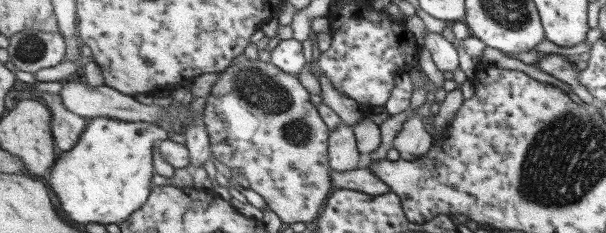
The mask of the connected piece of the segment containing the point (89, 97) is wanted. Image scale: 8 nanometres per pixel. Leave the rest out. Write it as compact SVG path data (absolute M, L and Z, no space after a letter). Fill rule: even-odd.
M80 80L63 81L59 97L68 110L76 113L76 115L90 119L109 118L119 120L120 122L144 121L156 123L153 120L158 116L158 110L160 109L160 107L152 104L150 106L142 105L132 96L121 93L108 85L103 84L100 87L90 87L88 84L84 85L84 83L81 83Z

